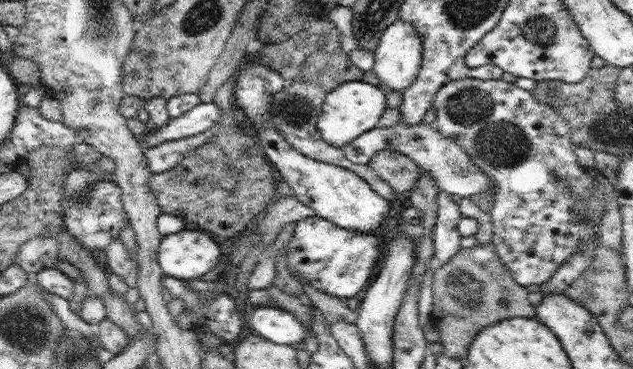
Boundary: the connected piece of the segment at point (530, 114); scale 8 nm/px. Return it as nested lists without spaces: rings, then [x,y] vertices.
[[[466,77],[460,80],[450,80],[441,86],[438,93],[434,95],[432,108],[436,110],[436,120],[433,122],[432,126],[440,130],[446,137],[454,139],[454,143],[458,144],[458,146],[462,147],[462,149],[470,155],[470,159],[476,163],[476,167],[480,167],[482,171],[487,172],[487,176],[490,176],[491,180],[495,181],[495,193],[489,212],[492,217],[492,224],[494,225],[492,243],[496,247],[496,252],[502,264],[508,268],[512,278],[518,284],[525,287],[530,284],[544,285],[548,282],[548,279],[554,276],[554,273],[558,271],[558,267],[562,267],[562,263],[566,263],[566,261],[572,257],[572,253],[578,252],[582,239],[586,239],[586,241],[590,242],[590,239],[594,237],[594,231],[596,231],[596,226],[590,224],[588,218],[586,218],[586,222],[582,222],[582,216],[576,212],[576,205],[580,204],[580,201],[588,202],[588,199],[590,199],[591,188],[595,186],[595,181],[578,163],[571,141],[570,123],[567,123],[550,104],[536,99],[532,91],[524,90],[519,88],[515,82],[504,82],[502,79],[478,80]]]

